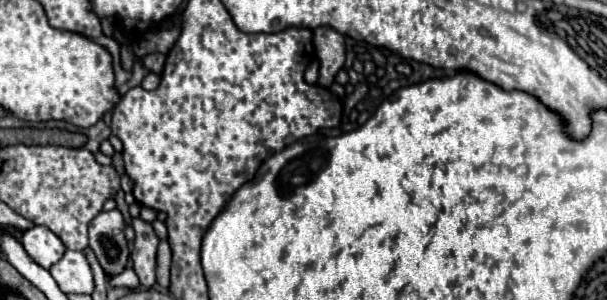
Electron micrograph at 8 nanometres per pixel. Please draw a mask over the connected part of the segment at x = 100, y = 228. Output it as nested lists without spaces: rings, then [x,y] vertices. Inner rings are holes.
[[[119,210],[101,212],[89,224],[89,246],[103,270],[109,274],[123,272],[129,260],[129,248],[123,230],[125,220]]]

